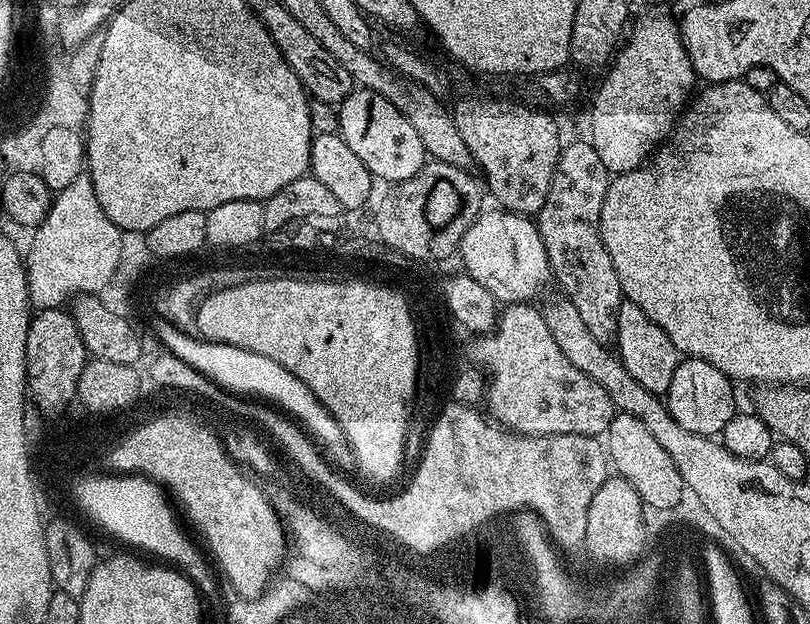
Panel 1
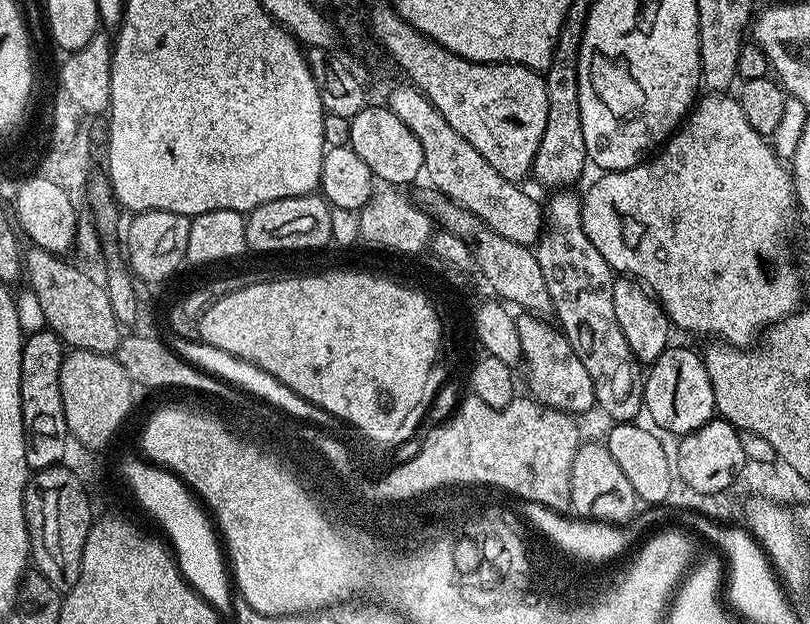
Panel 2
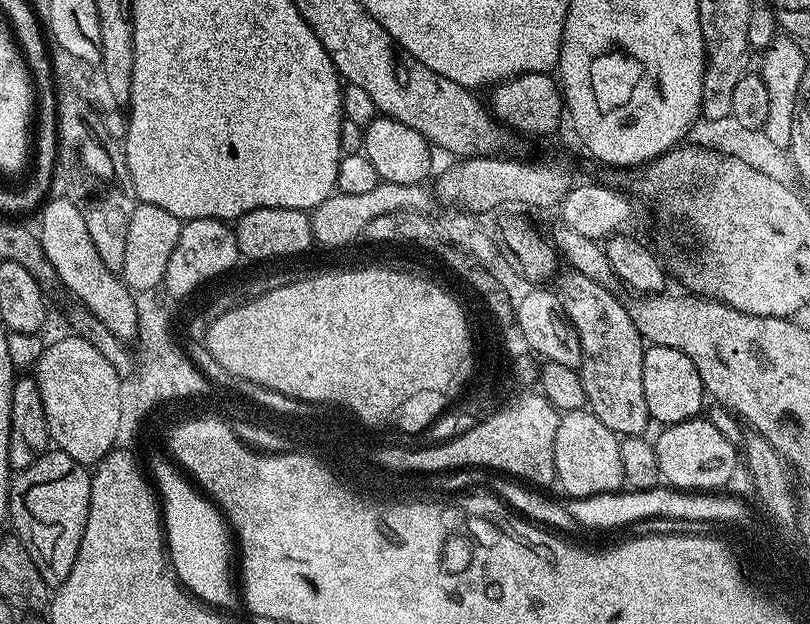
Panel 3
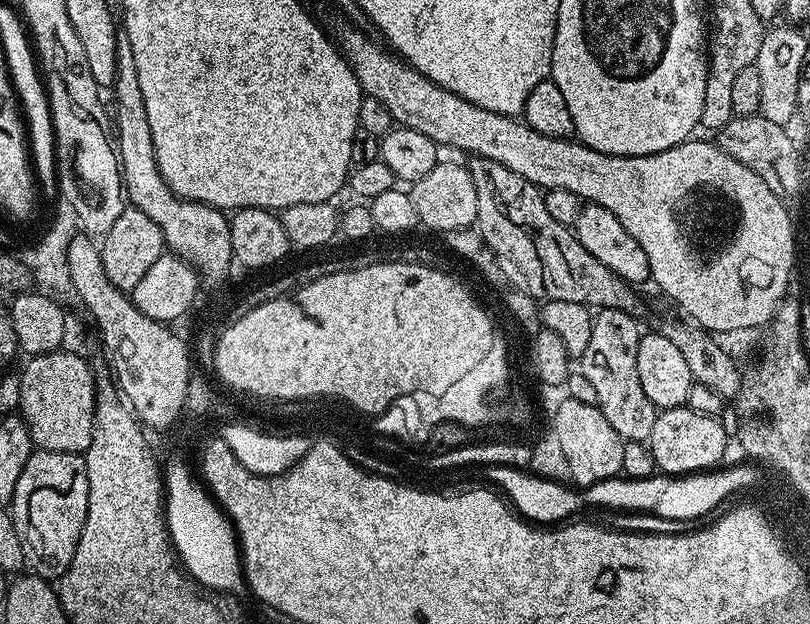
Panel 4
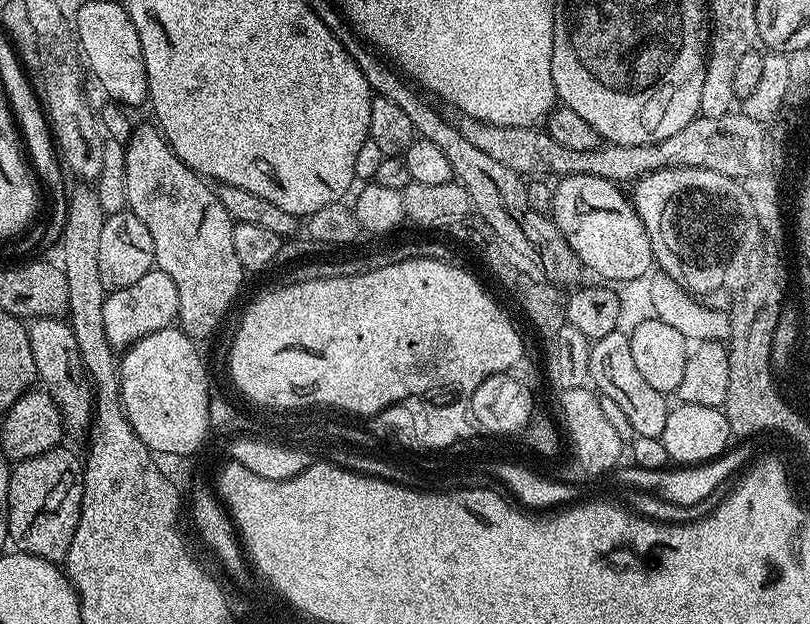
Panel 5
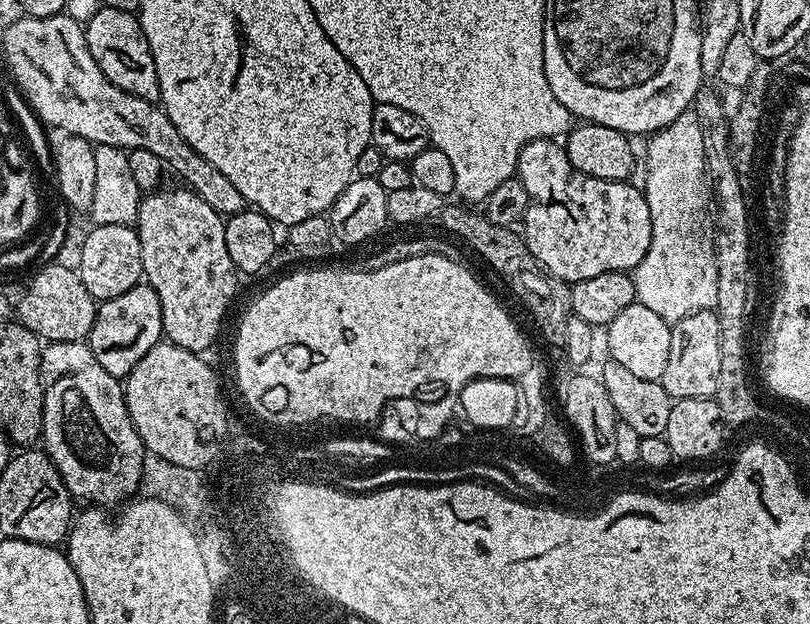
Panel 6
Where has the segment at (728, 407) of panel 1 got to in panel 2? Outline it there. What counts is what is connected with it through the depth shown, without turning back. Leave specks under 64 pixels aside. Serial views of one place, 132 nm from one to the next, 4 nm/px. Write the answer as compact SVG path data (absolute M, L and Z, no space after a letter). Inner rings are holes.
M670 346L647 369L644 378L643 411L657 424L661 433L673 432L676 438L688 436L709 424L717 415L714 386L706 374L704 357L699 351Z

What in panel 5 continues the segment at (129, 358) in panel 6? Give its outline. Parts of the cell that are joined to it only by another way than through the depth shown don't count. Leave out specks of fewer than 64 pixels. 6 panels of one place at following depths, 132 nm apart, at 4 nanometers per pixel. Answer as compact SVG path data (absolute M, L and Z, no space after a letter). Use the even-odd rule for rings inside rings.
M153 270L142 274L138 282L133 282L130 286L122 286L122 290L108 292L104 297L102 306L102 326L106 326L106 338L111 342L113 349L123 350L129 344L138 342L146 338L146 334L154 334L163 328L173 327L178 320L178 290L174 287L174 282L170 274Z

